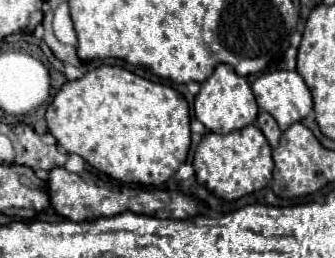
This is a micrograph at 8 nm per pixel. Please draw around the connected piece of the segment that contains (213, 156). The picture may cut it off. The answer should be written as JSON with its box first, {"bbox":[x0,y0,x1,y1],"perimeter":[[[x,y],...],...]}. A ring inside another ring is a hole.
{"bbox":[192,125,274,201],"perimeter":[[[246,125],[228,135],[206,133],[198,145],[198,155],[194,155],[192,165],[196,169],[198,183],[206,185],[214,195],[226,201],[234,201],[260,191],[272,179],[274,169],[270,145],[256,125]]]}

